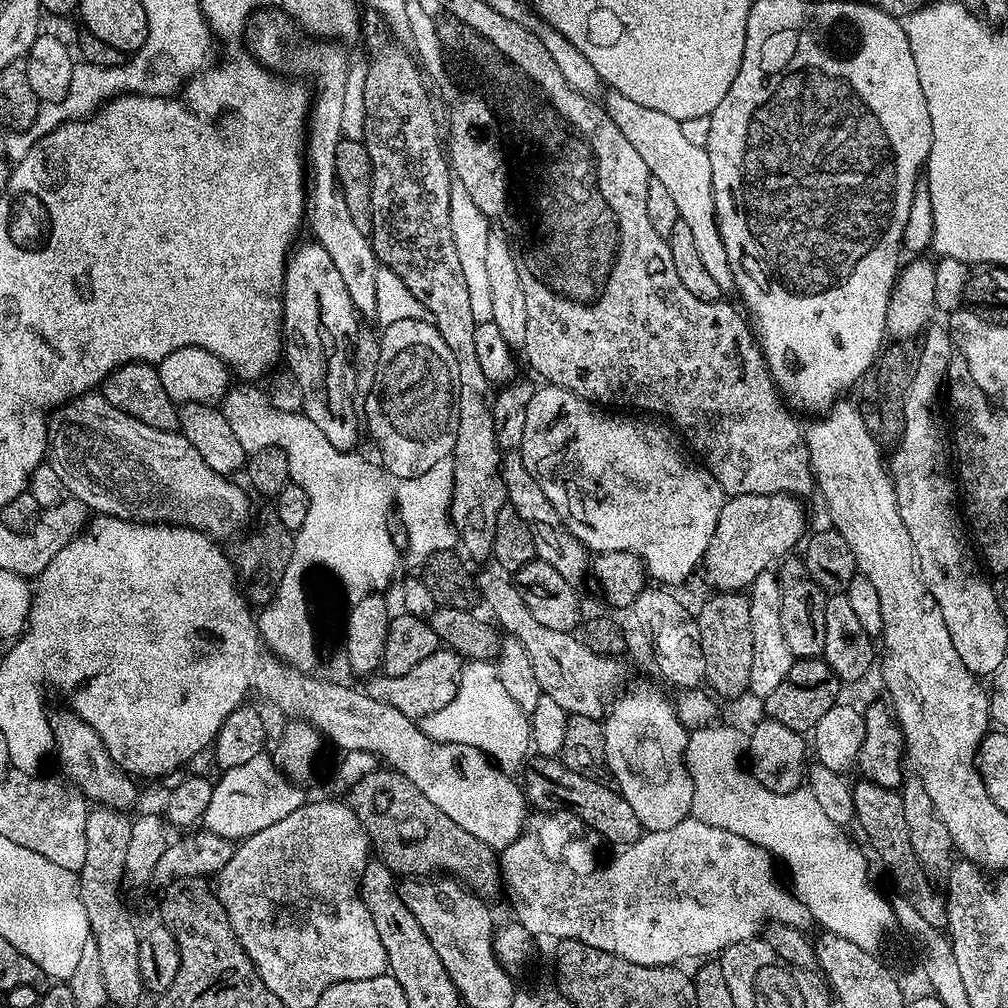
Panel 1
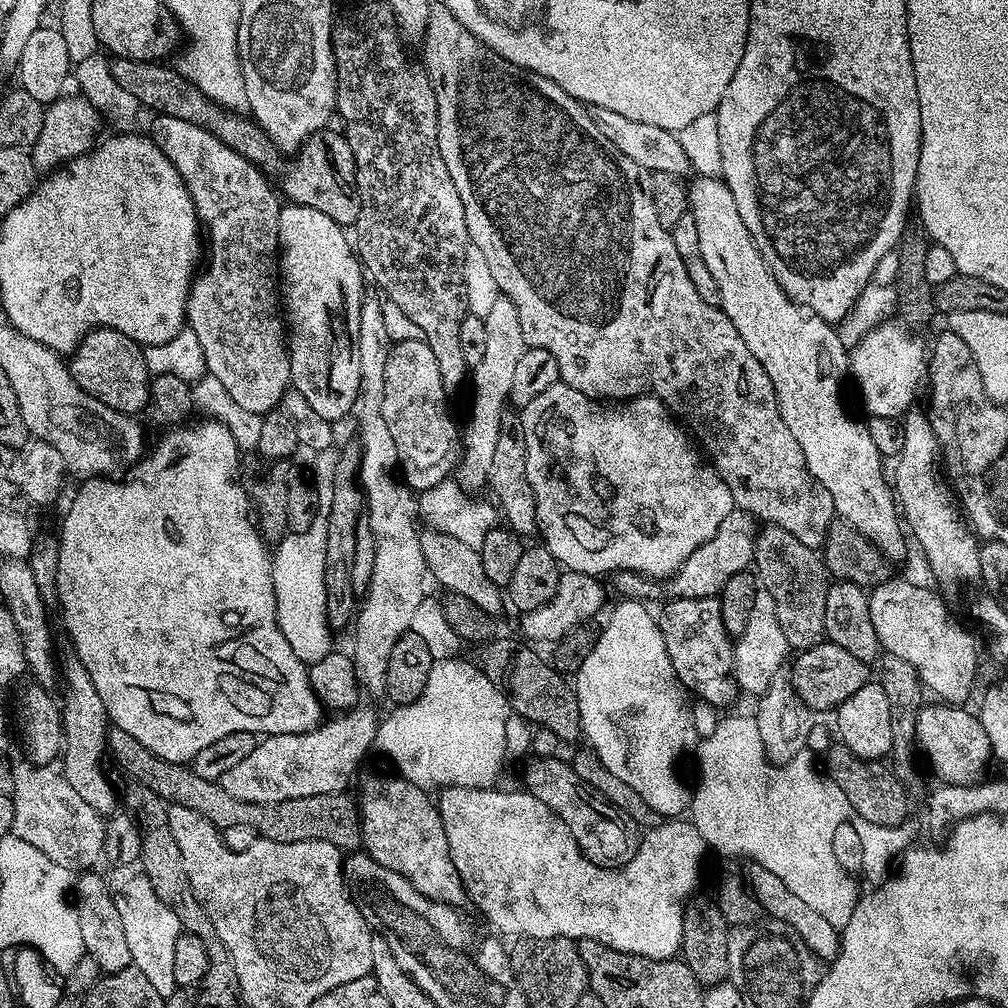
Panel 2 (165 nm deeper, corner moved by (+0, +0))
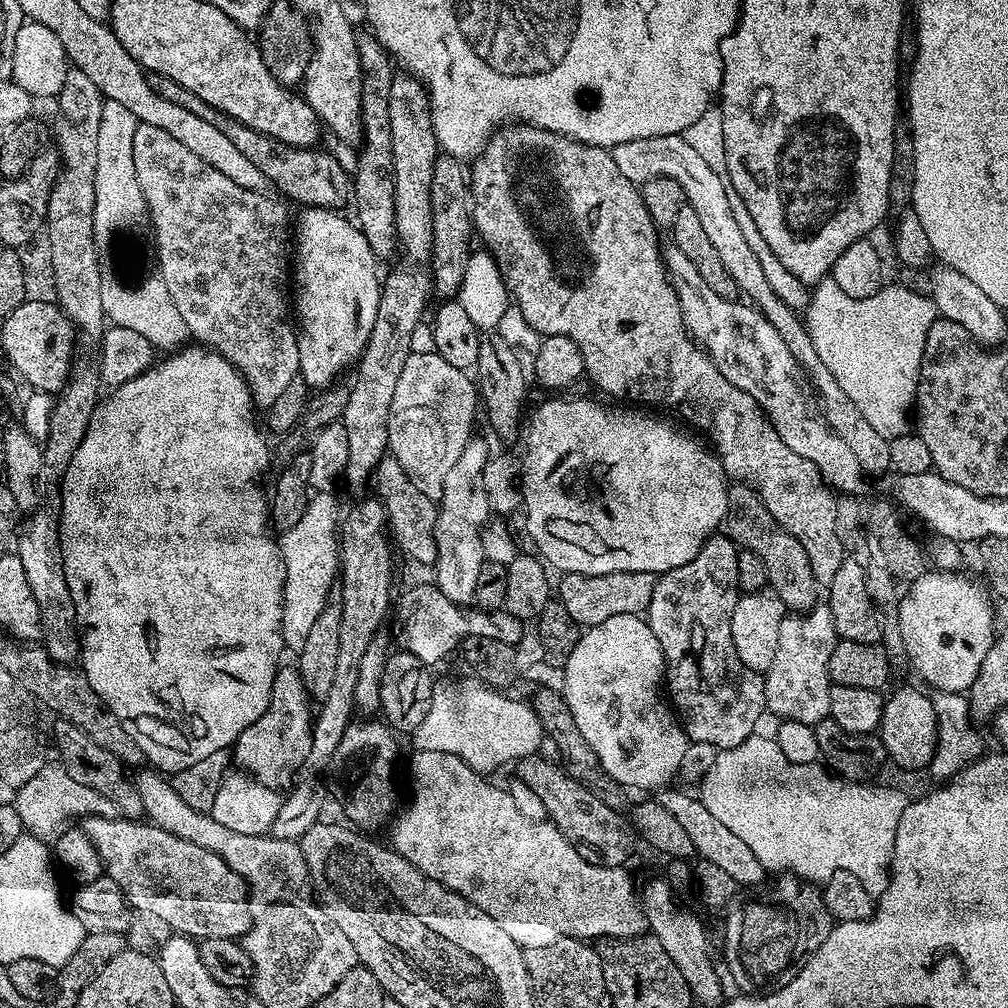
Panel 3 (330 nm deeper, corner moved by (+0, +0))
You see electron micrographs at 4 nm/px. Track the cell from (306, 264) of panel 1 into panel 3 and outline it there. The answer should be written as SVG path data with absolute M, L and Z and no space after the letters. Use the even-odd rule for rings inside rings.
M309 208L303 213L300 229L295 229L294 240L294 284L300 289L294 292L294 312L298 320L298 339L300 342L299 379L303 380L312 390L331 389L336 379L344 371L351 369L363 354L367 339L374 327L382 280L376 277L378 258L372 253L370 242L360 232L359 227L351 219L348 220L336 210L326 208Z

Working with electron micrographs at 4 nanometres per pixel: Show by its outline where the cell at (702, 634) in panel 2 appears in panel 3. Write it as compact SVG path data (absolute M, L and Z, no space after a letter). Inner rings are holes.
M716 534L705 542L702 550L698 550L698 554L693 560L686 562L686 566L678 566L674 570L659 573L655 577L652 586L650 606L646 613L650 630L654 630L654 638L658 638L658 642L662 646L664 666L666 669L666 688L667 691L668 688L672 691L673 701L671 700L671 703L674 705L675 711L682 721L682 727L687 732L689 741L708 743L710 746L714 746L719 750L733 748L742 742L746 742L749 736L757 731L756 723L759 722L760 715L765 715L766 712L766 705L764 703L764 676L759 672L751 672L742 662L742 658L738 656L738 650L734 646L734 638L730 634L730 622L734 618L734 606L740 601L741 595L742 589L738 582L738 545L731 536L727 534Z

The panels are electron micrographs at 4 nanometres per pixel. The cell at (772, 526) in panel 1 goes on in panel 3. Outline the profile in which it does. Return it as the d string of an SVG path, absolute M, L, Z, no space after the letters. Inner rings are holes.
M570 572L561 575L559 579L559 602L566 606L566 614L570 614L570 618L574 618L574 622L581 626L601 624L606 622L606 618L622 614L640 616L647 613L654 583L651 572L615 572L597 576L583 576L577 572Z

